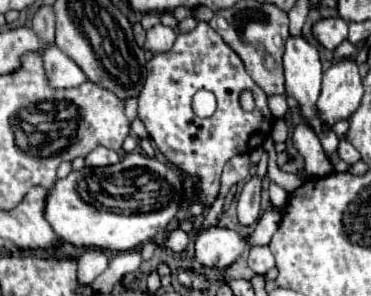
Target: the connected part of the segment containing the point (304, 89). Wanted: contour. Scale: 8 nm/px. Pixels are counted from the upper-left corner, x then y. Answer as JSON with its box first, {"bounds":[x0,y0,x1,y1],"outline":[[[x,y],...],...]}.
{"bounds":[284,37,338,159],"outline":[[[288,37],[286,41],[286,53],[284,53],[284,75],[286,75],[286,95],[294,97],[300,107],[300,115],[306,121],[306,125],[316,133],[320,139],[320,145],[330,159],[330,155],[338,149],[338,137],[332,129],[326,129],[326,123],[320,119],[320,111],[316,109],[316,101],[320,95],[320,85],[322,85],[322,63],[318,51],[302,37]]]}

